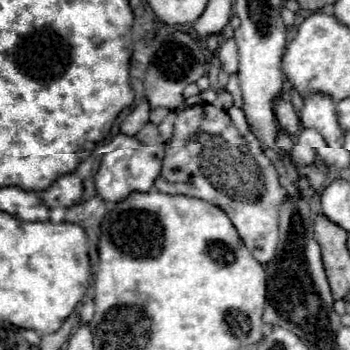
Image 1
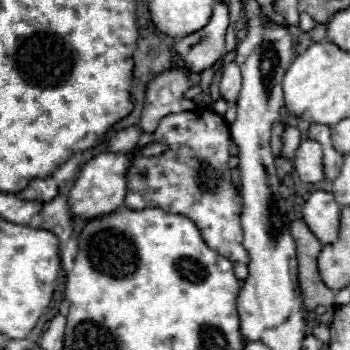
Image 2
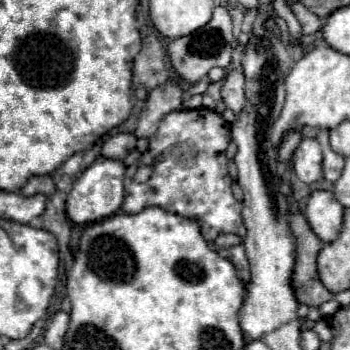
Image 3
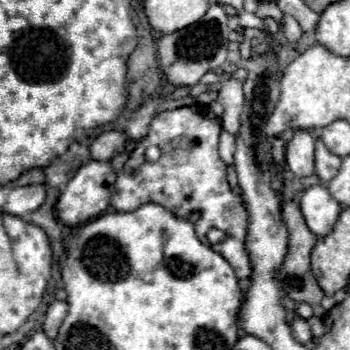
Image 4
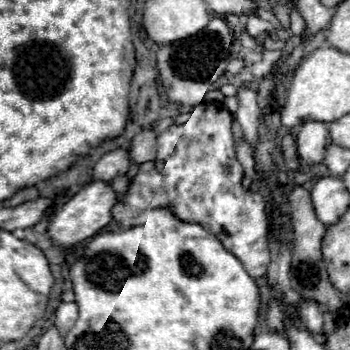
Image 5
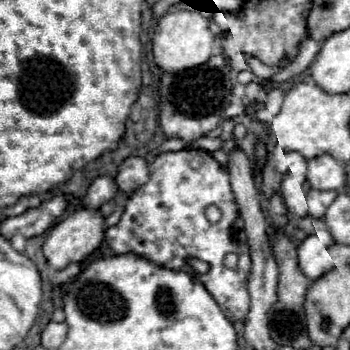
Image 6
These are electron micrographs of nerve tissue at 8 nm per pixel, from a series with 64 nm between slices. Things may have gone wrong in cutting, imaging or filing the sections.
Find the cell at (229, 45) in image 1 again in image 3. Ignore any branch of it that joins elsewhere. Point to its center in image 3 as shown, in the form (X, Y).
(232, 92)

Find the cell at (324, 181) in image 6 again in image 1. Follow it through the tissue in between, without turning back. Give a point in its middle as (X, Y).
(349, 111)

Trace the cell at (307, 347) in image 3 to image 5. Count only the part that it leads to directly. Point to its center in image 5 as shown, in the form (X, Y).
(313, 319)

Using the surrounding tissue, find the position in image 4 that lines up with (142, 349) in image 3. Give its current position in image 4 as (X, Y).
(135, 344)

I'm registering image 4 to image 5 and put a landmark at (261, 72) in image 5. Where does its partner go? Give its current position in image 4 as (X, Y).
(248, 78)

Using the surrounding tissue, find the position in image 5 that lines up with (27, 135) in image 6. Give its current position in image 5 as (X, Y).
(26, 123)

